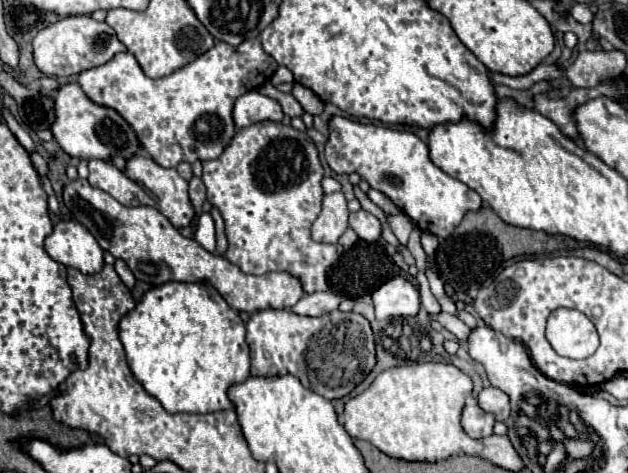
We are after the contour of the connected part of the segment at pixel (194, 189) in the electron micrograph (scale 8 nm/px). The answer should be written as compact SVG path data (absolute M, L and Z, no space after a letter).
M195 176L191 178L191 182L189 182L189 196L191 196L191 202L195 206L195 214L199 218L203 213L202 206L203 202L205 202L205 184L203 184L201 178L195 178Z

